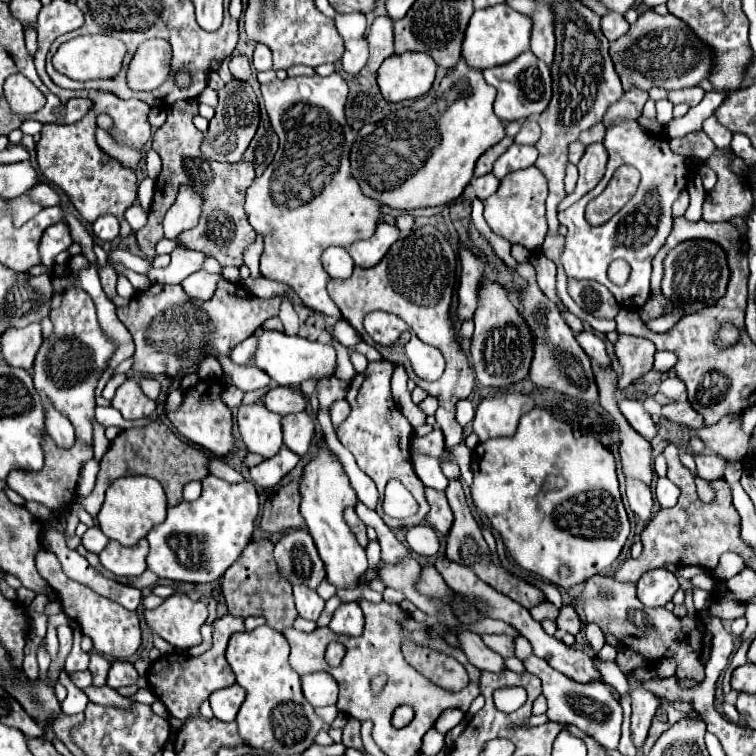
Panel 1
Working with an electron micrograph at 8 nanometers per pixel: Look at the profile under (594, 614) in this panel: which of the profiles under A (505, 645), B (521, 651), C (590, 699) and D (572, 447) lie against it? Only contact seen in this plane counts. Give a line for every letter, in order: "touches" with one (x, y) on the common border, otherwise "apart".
A: apart
B: apart
C: apart
D: touches (593, 575)

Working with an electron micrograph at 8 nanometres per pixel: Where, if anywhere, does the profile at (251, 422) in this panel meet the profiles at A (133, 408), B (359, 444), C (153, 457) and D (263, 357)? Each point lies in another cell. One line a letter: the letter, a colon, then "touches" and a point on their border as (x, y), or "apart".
A: apart
B: apart
C: apart
D: apart

